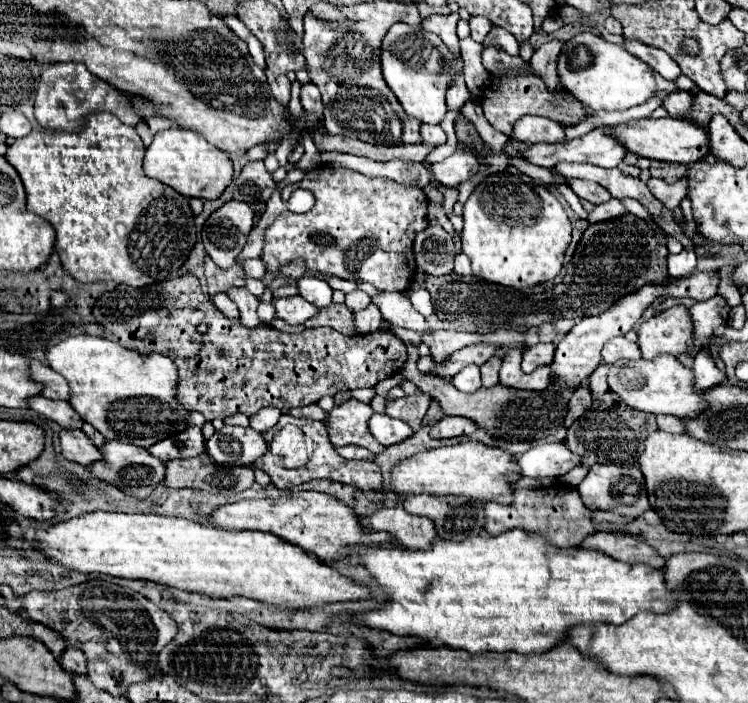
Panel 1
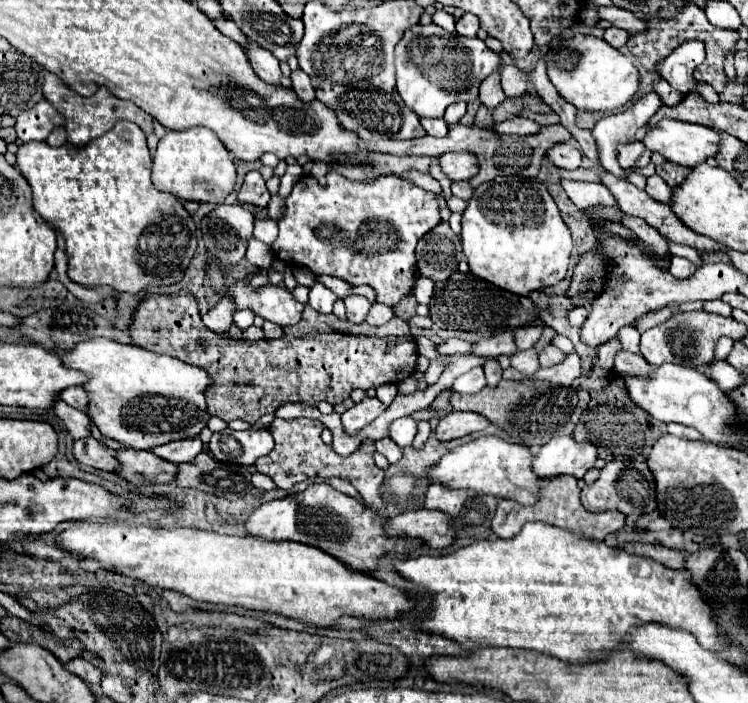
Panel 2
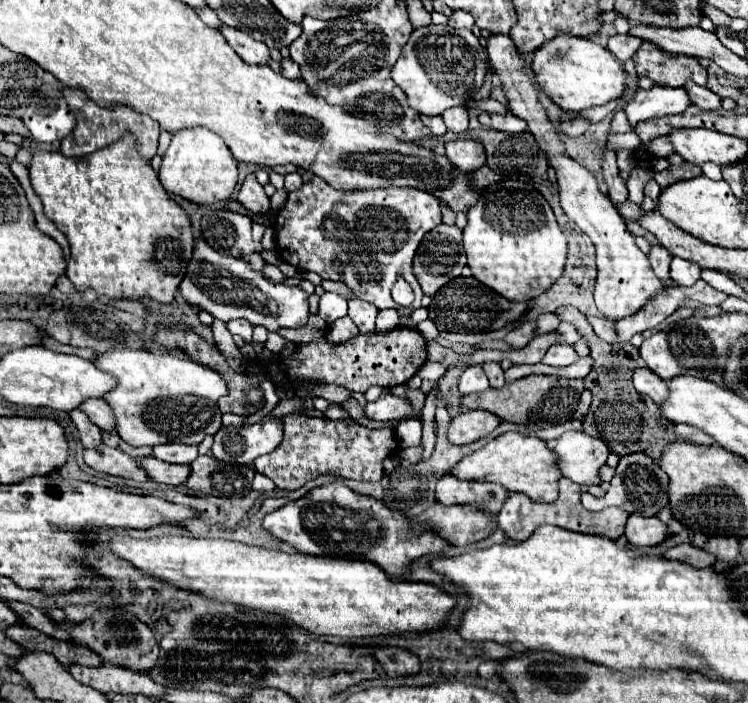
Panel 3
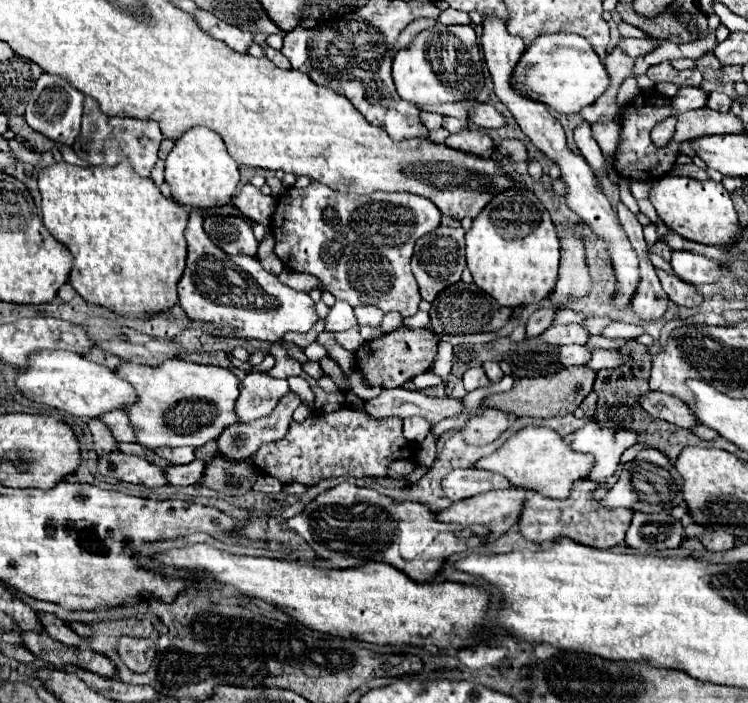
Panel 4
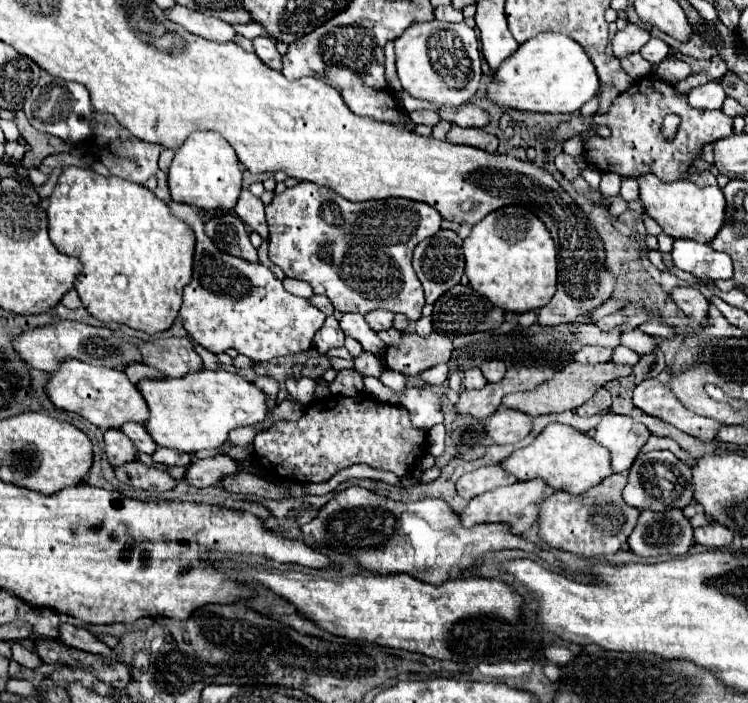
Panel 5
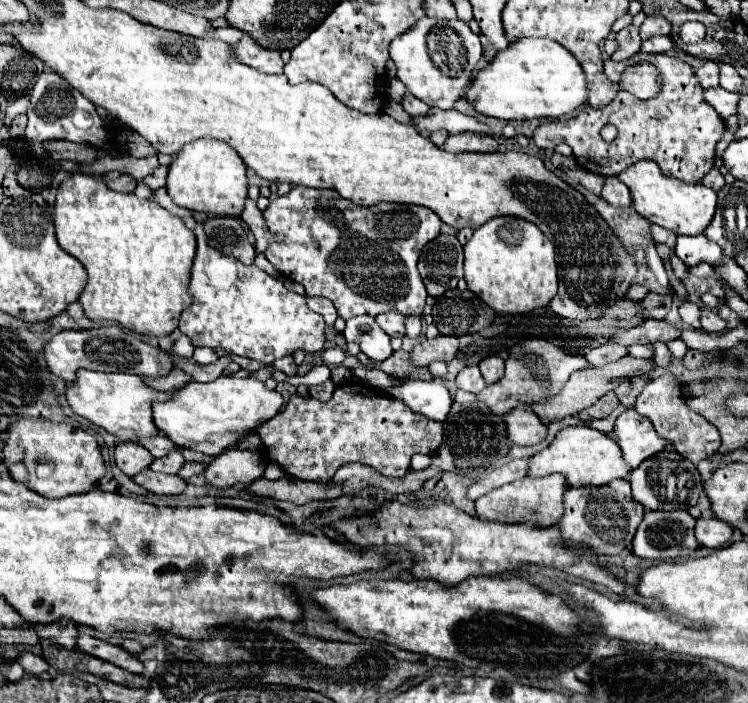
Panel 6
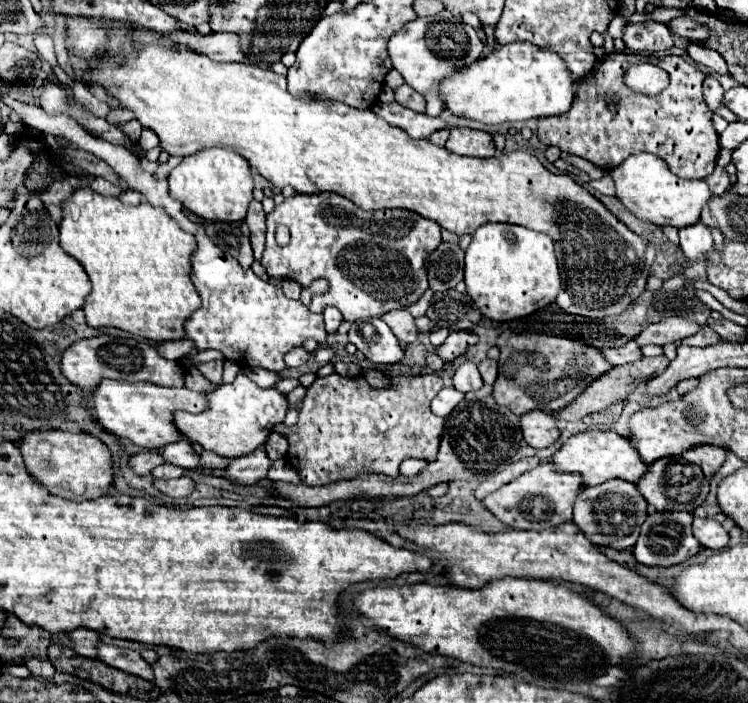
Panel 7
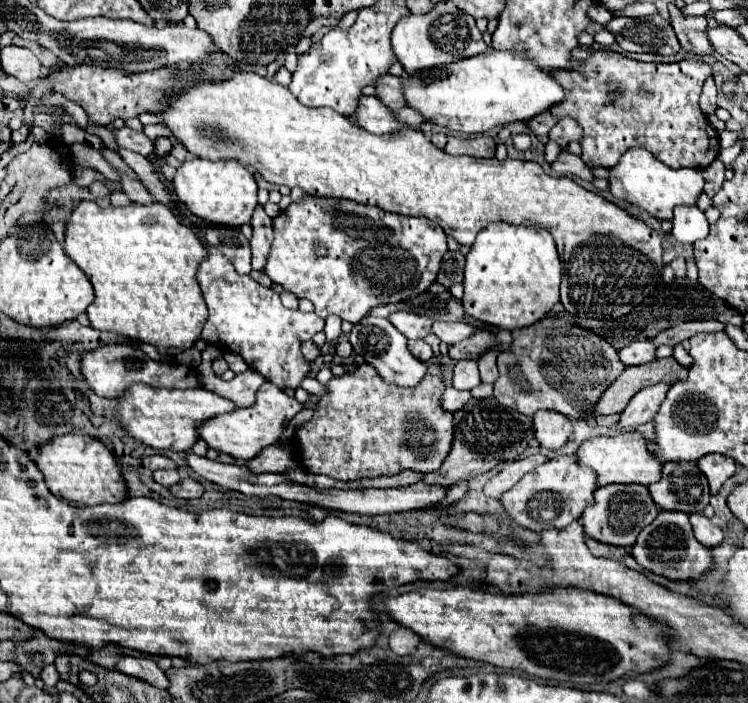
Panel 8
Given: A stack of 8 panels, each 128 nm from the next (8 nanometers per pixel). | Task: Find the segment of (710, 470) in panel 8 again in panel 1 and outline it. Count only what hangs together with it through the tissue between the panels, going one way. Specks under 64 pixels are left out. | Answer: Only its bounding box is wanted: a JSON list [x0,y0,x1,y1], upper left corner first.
[602,336,640,364]

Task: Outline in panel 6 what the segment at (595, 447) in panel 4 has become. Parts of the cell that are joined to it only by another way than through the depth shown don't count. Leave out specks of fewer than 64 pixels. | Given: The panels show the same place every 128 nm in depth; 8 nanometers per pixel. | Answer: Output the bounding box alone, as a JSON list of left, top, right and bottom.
[610,410,670,468]

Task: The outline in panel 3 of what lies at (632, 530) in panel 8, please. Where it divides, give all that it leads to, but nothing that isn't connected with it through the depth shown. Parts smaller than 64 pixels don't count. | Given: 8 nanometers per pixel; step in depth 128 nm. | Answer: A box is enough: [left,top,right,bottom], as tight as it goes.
[498,478,628,540]

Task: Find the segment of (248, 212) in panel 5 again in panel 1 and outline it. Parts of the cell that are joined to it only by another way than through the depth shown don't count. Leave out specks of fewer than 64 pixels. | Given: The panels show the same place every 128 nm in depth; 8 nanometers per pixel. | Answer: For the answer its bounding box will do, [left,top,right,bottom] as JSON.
[234,162,276,202]

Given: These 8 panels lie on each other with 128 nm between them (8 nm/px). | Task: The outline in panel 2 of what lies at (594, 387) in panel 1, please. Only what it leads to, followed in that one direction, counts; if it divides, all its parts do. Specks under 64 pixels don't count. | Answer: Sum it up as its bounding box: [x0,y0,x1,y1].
[598,338,622,372]

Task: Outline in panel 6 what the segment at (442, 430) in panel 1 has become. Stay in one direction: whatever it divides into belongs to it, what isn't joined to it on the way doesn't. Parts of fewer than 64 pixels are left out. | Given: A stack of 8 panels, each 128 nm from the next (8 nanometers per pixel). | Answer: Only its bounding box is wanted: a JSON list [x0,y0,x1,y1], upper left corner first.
[506,406,548,446]

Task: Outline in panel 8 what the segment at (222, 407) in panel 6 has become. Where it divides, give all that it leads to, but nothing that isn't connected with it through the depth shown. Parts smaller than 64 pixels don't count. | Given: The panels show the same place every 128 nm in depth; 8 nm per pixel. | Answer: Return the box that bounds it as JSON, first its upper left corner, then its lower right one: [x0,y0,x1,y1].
[198,352,304,462]

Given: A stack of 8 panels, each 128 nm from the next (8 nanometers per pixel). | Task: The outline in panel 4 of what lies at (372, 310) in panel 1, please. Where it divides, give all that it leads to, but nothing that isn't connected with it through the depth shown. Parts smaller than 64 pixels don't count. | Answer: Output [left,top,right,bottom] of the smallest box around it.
[382,312,402,332]

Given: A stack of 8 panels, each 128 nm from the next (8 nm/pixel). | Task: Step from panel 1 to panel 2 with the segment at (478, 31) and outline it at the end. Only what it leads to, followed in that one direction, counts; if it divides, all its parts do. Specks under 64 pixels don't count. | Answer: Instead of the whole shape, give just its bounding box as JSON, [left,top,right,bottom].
[456,14,480,36]

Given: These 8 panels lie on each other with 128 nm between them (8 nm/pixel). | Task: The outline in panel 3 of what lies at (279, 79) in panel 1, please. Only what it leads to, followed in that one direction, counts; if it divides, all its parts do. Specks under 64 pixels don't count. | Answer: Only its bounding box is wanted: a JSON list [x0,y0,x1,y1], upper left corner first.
[218,24,270,64]

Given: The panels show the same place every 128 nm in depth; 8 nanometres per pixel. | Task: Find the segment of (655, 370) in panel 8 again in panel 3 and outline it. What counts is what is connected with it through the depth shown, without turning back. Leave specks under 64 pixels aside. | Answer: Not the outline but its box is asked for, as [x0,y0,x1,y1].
[462,376,584,430]

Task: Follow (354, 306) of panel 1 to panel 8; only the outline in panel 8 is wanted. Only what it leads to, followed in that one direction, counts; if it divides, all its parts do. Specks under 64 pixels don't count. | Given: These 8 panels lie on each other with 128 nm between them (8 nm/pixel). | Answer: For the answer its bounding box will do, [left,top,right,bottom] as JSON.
[388,312,432,340]

